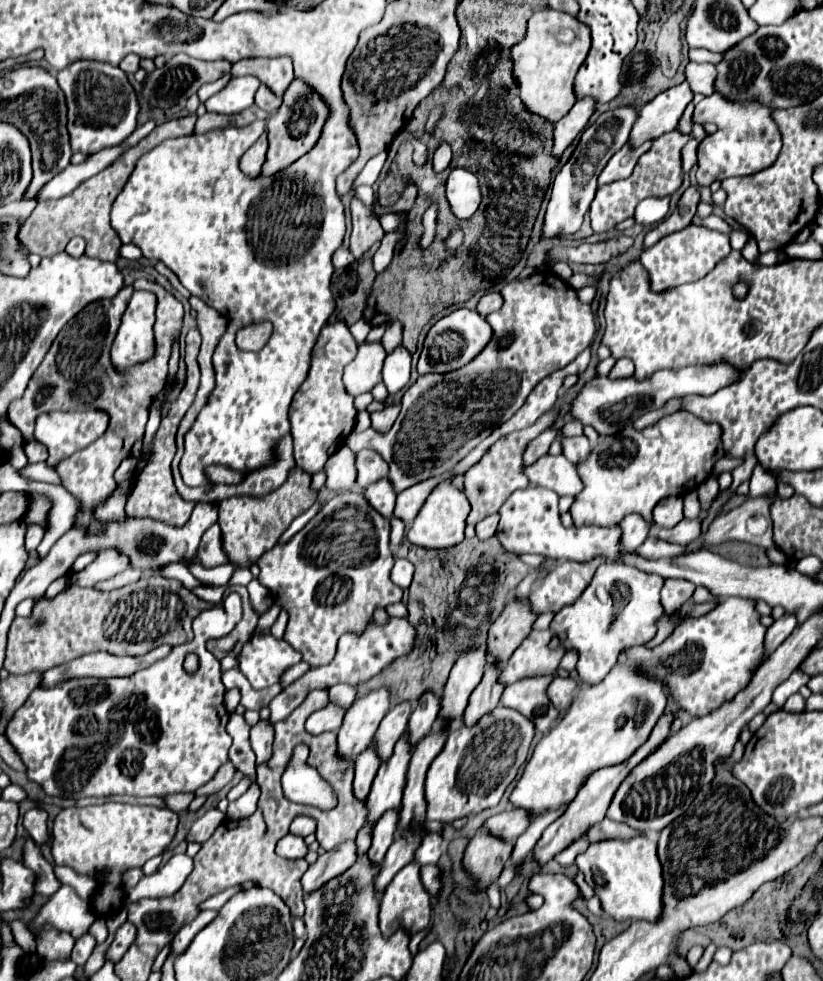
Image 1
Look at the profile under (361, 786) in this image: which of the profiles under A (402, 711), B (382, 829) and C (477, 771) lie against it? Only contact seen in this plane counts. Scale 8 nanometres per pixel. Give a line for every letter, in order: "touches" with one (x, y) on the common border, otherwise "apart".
A: touches (377, 751)
B: apart
C: apart

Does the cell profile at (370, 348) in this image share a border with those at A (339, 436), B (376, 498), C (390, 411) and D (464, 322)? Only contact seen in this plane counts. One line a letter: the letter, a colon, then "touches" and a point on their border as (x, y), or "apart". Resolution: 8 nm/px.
A: touches (342, 374)
B: apart
C: apart
D: apart

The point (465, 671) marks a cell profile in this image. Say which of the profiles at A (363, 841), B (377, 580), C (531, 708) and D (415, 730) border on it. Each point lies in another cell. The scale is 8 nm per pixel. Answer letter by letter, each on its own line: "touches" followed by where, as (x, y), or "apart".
A: apart
B: apart
C: apart
D: touches (440, 706)

